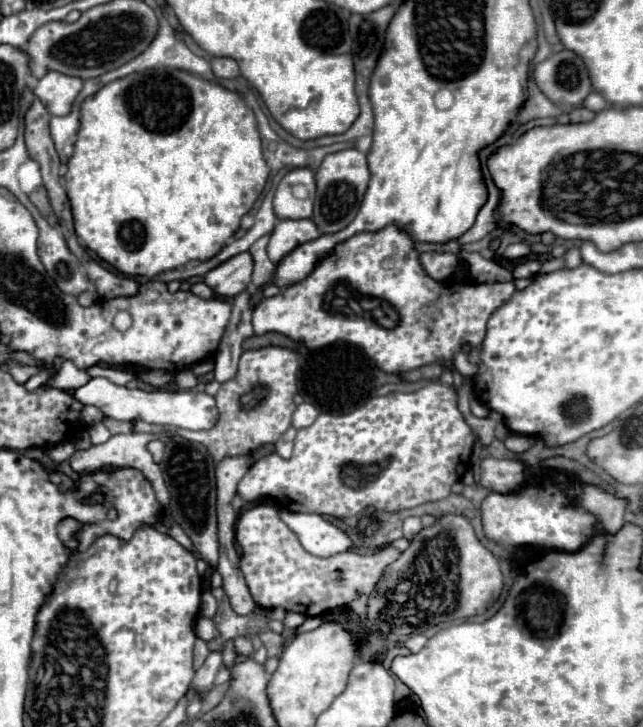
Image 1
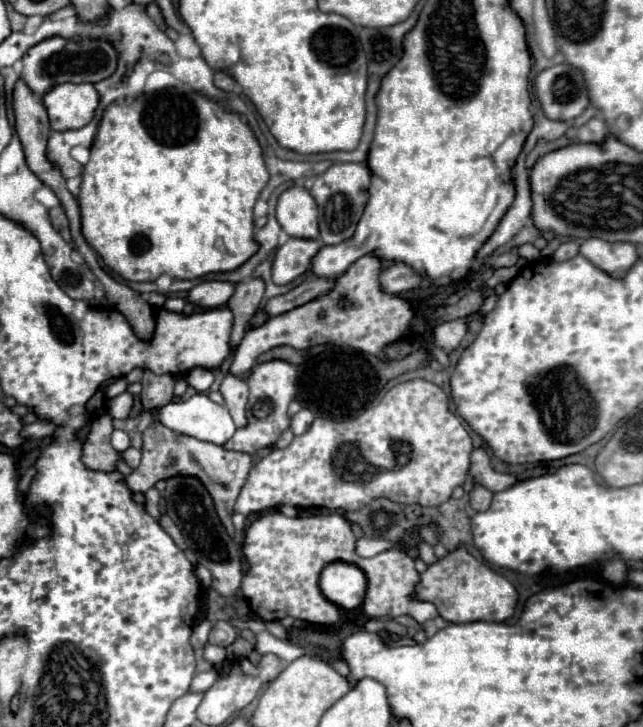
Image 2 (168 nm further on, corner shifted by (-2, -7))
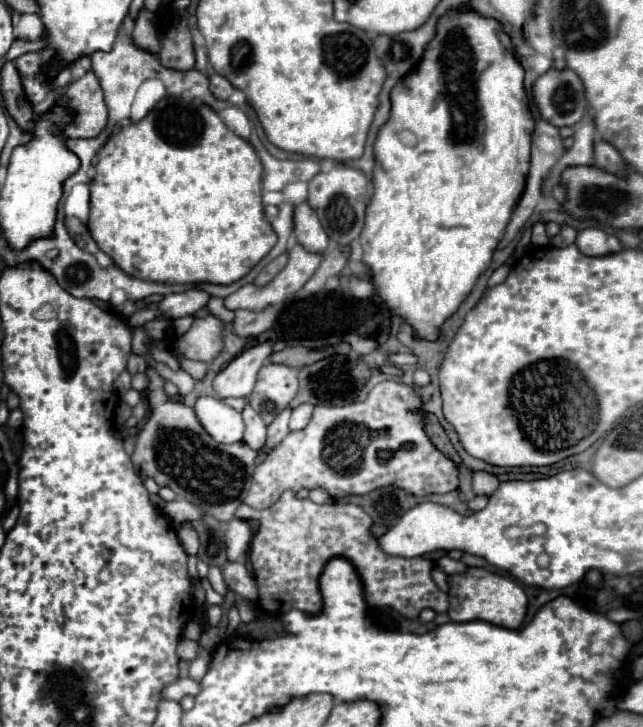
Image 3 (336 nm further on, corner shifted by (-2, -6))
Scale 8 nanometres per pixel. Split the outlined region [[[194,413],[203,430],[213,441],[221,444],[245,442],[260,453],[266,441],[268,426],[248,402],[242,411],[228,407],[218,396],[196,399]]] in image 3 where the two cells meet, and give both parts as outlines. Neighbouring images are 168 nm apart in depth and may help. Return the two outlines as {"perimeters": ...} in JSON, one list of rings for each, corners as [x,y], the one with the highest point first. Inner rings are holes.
{"perimeters":[[[[218,396],[199,397],[192,409],[203,430],[207,431],[216,443],[242,442],[244,421],[241,412],[222,403]]],[[[249,402],[246,403],[244,409],[240,412],[244,421],[242,442],[247,443],[247,446],[252,447],[260,453],[260,449],[263,448],[263,444],[266,441],[268,426],[265,425],[259,414],[254,411],[254,408],[251,408]]]]}

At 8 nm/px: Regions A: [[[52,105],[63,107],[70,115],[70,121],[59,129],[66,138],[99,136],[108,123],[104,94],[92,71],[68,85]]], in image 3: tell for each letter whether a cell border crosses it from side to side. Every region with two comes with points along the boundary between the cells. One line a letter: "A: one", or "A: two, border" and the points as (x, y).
A: one

